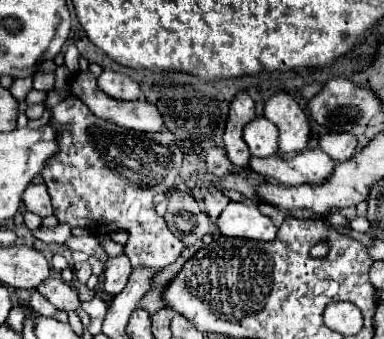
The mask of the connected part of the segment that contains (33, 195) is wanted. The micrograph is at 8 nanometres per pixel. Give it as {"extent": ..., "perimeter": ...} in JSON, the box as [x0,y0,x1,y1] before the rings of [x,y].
{"extent":[22,183,54,217],"perimeter":[[[44,183],[30,185],[30,189],[26,189],[26,193],[22,195],[22,201],[24,201],[28,211],[32,211],[32,213],[36,213],[40,217],[46,217],[46,215],[54,213],[50,195],[48,195],[48,189],[46,189]]]}

